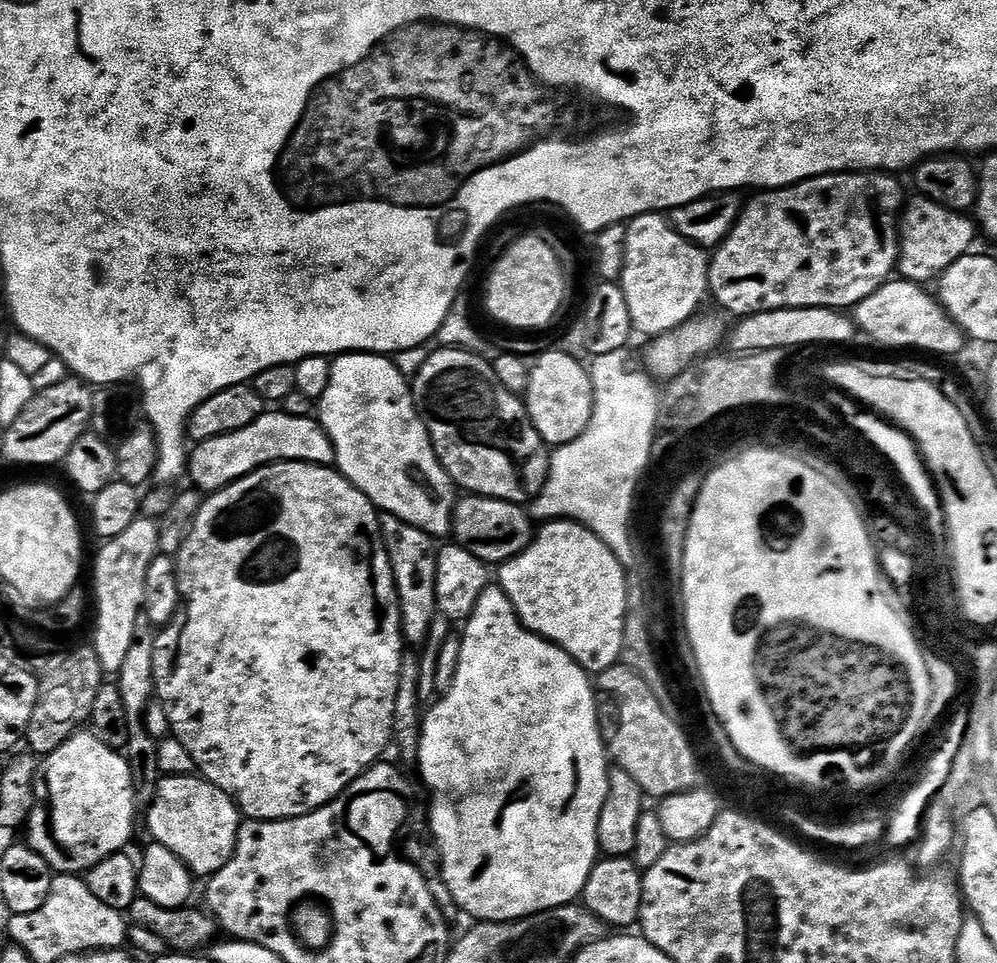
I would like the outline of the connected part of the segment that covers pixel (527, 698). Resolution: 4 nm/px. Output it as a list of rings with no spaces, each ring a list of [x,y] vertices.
[[[490,586],[482,594],[482,598],[478,598],[478,606],[474,606],[474,610],[463,625],[463,628],[462,654],[460,660],[458,660],[458,674],[454,676],[454,682],[453,685],[450,686],[450,690],[439,697],[440,701],[438,701],[429,712],[427,709],[426,715],[422,720],[422,736],[420,737],[418,765],[420,764],[425,786],[432,791],[432,822],[430,822],[430,829],[440,850],[441,868],[444,871],[445,882],[453,895],[454,902],[460,908],[461,913],[468,915],[469,912],[469,914],[473,916],[471,919],[476,922],[487,922],[490,920],[521,920],[522,918],[533,916],[539,912],[548,912],[551,908],[561,908],[563,904],[571,904],[579,901],[581,897],[583,897],[584,887],[590,878],[590,874],[594,870],[596,861],[601,855],[600,819],[602,818],[602,806],[606,802],[610,756],[606,751],[606,736],[600,733],[600,712],[596,709],[597,689],[594,687],[594,684],[594,689],[592,689],[592,684],[588,681],[591,680],[589,673],[585,672],[580,665],[576,664],[574,658],[570,658],[570,654],[563,652],[557,644],[551,644],[549,640],[544,640],[540,636],[535,636],[530,629],[524,627],[524,623],[518,618],[514,606],[510,602],[510,598],[499,586]]]

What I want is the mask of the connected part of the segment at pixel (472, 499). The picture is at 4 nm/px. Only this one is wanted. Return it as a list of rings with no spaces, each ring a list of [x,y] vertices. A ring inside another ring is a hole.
[[[468,494],[457,499],[456,511],[452,514],[451,535],[455,543],[470,550],[470,554],[485,564],[499,566],[526,550],[534,535],[534,521],[521,505],[489,496]]]

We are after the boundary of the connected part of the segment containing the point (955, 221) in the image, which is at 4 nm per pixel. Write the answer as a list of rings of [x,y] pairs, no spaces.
[[[913,195],[913,200],[902,208],[902,239],[898,272],[914,284],[927,285],[927,280],[939,281],[940,276],[954,262],[973,251],[972,243],[978,237],[978,225],[968,212],[955,212],[928,196]]]

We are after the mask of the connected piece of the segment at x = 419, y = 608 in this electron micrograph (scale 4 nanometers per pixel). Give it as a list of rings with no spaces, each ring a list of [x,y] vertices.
[[[381,515],[380,528],[384,531],[384,545],[388,547],[388,557],[396,578],[405,641],[412,646],[423,646],[428,640],[431,626],[438,615],[436,607],[437,541],[418,526],[410,526],[397,516]]]

